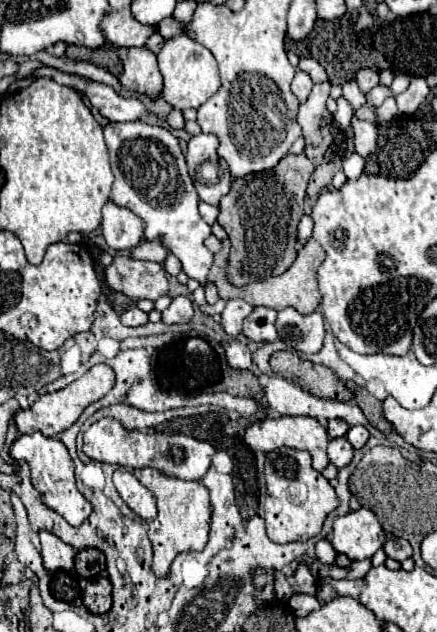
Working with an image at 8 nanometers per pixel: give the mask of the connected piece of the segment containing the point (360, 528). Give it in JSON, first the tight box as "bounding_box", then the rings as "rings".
{"bounding_box":[332,509,386,559],"rings":[[[358,509],[334,521],[332,545],[348,559],[368,559],[386,543],[386,533],[372,509]]]}

